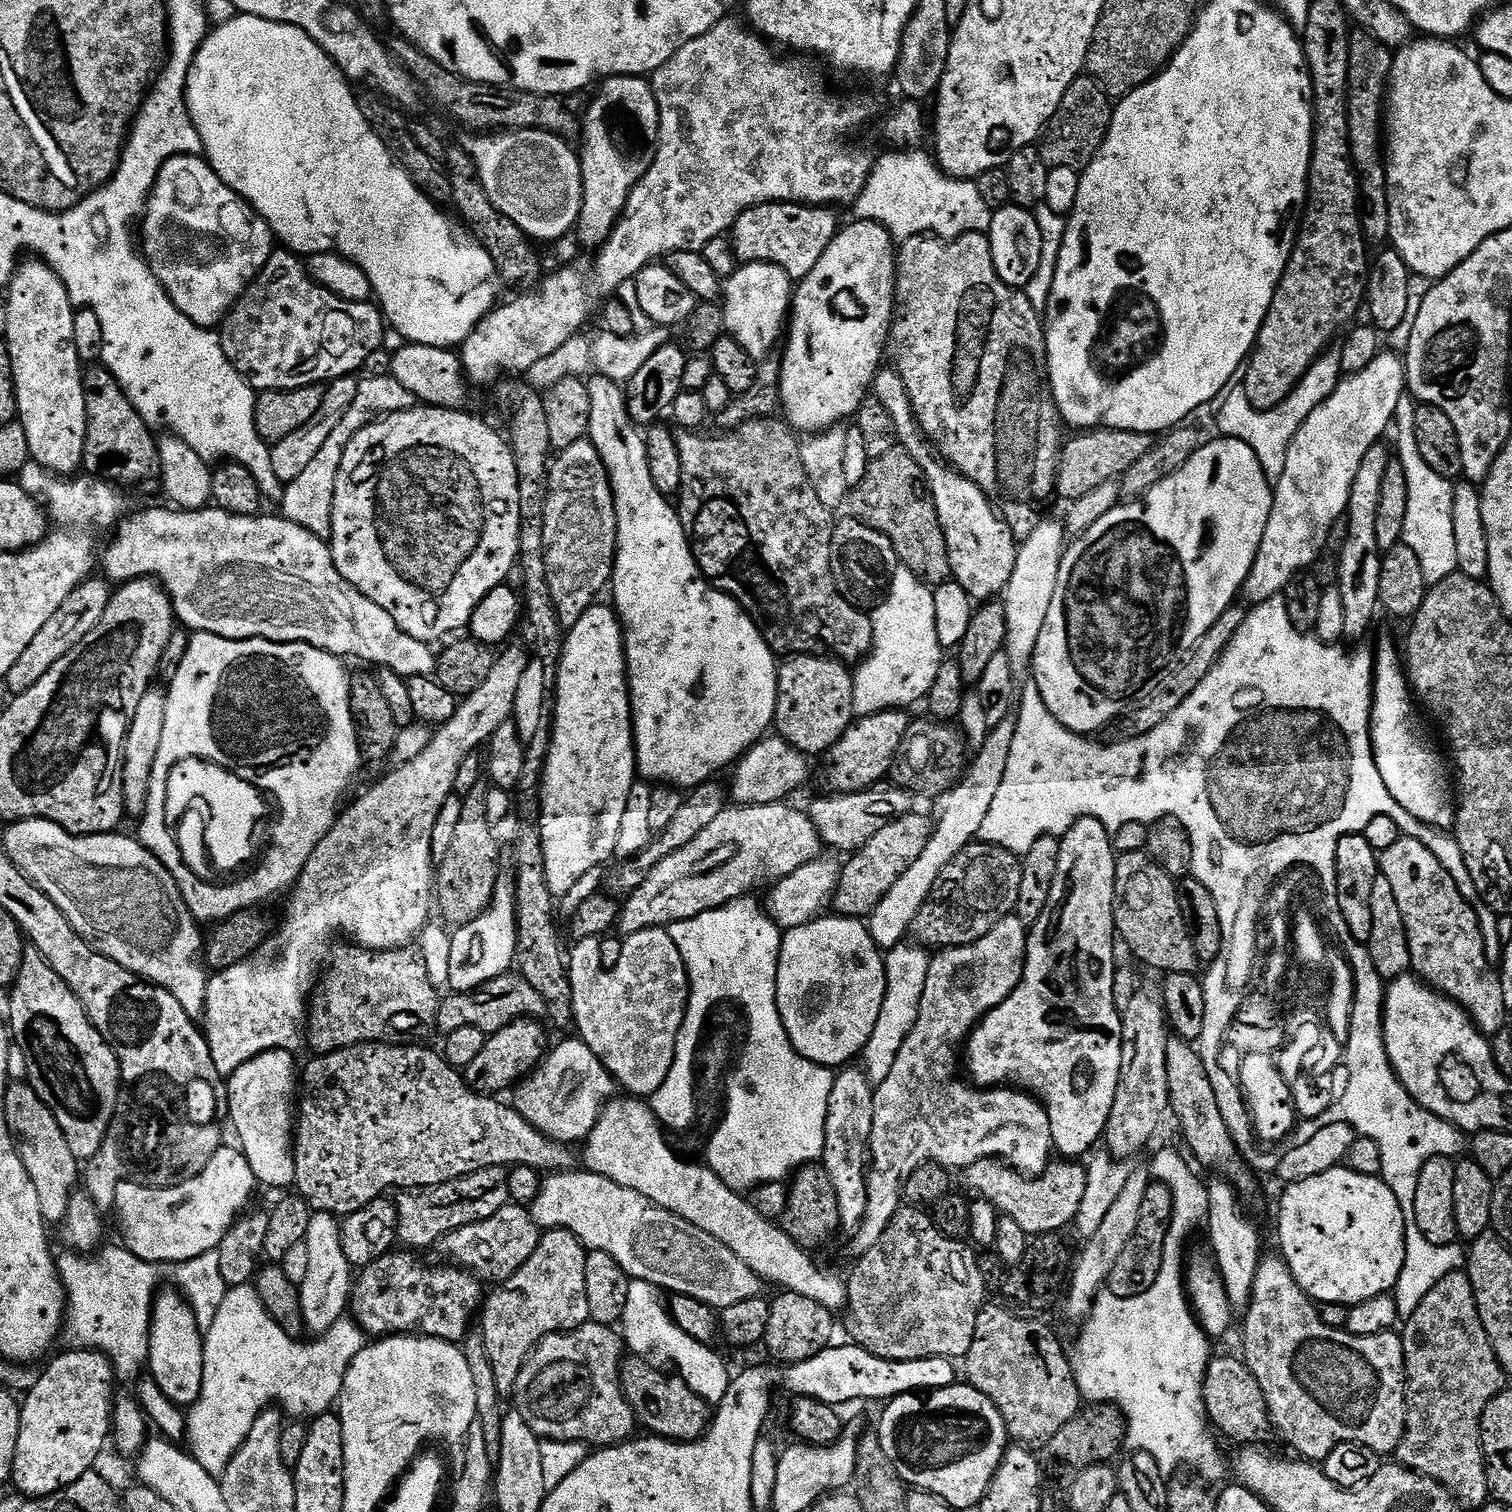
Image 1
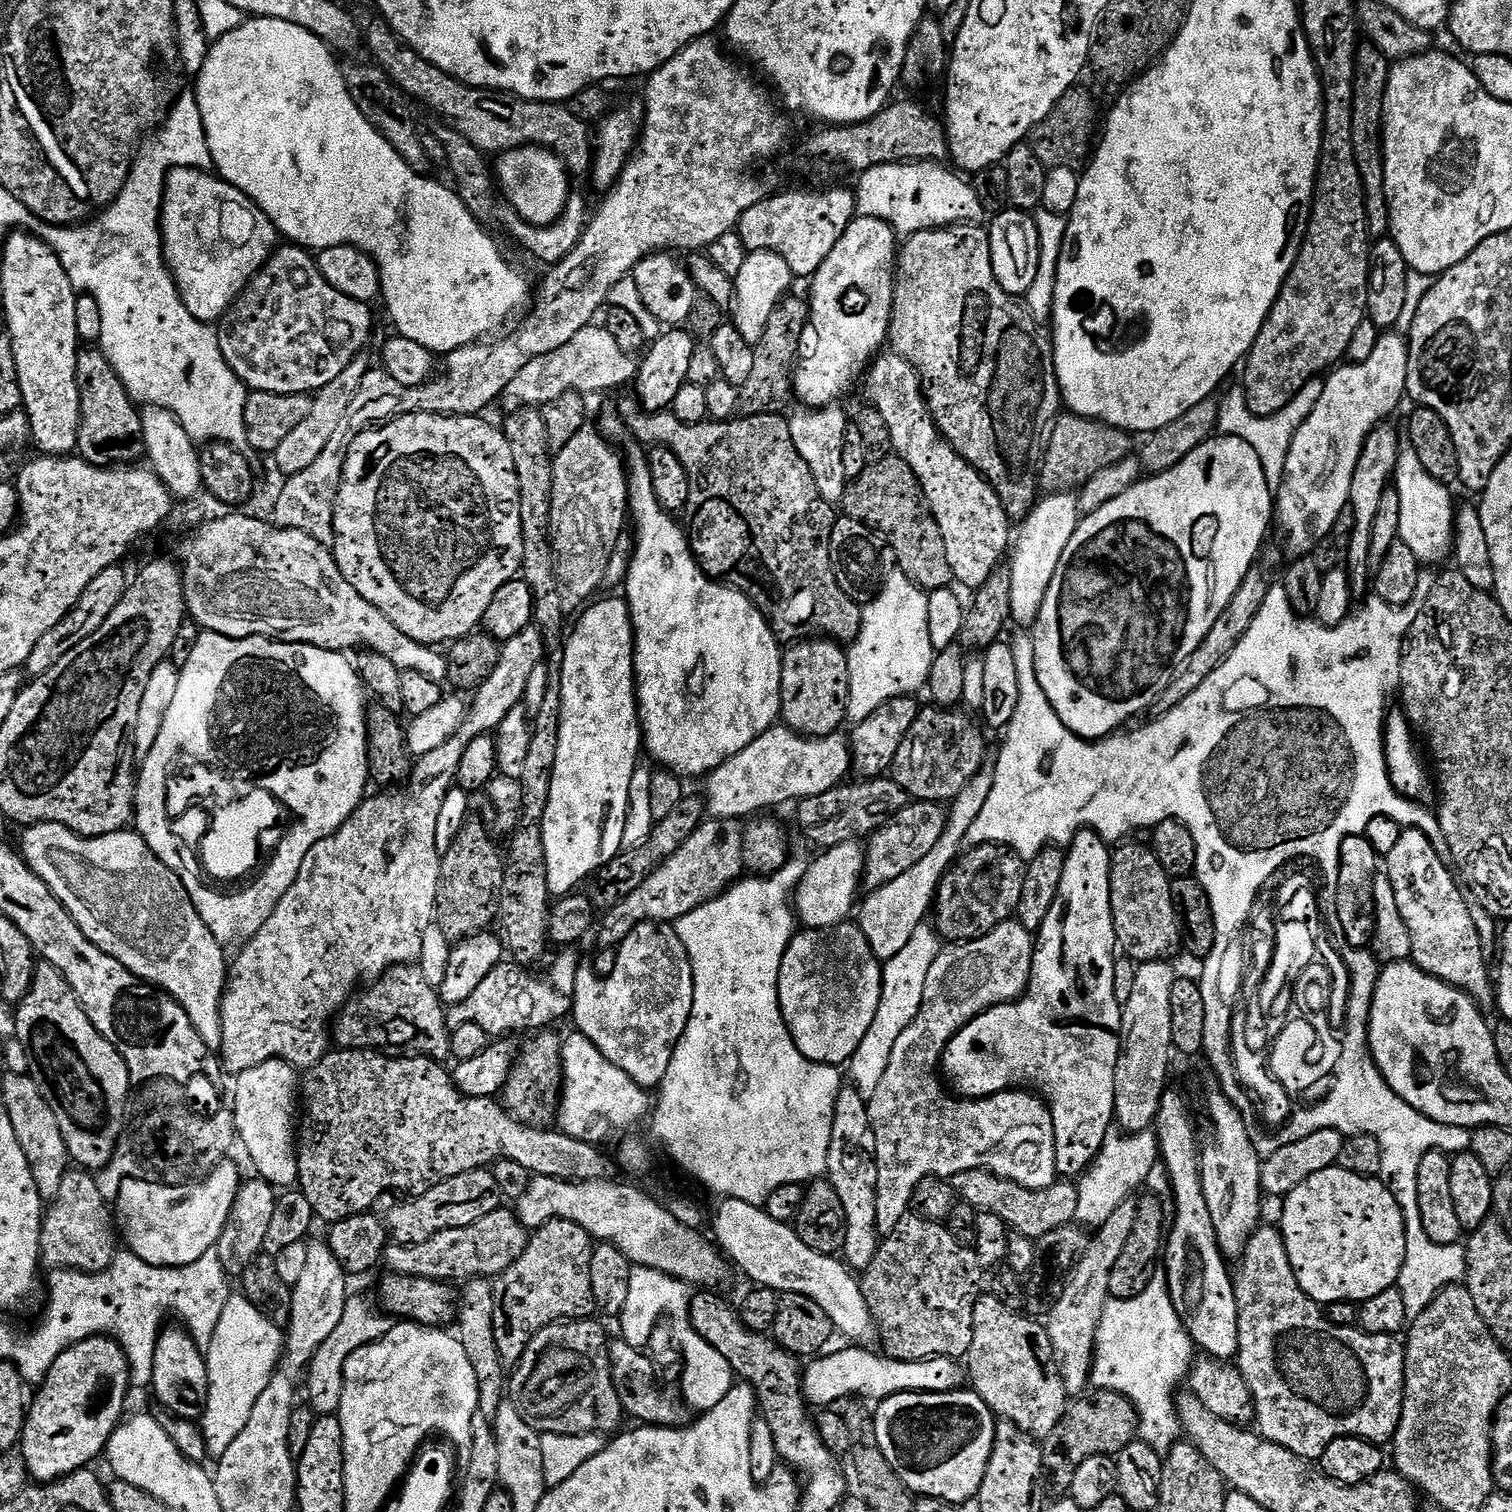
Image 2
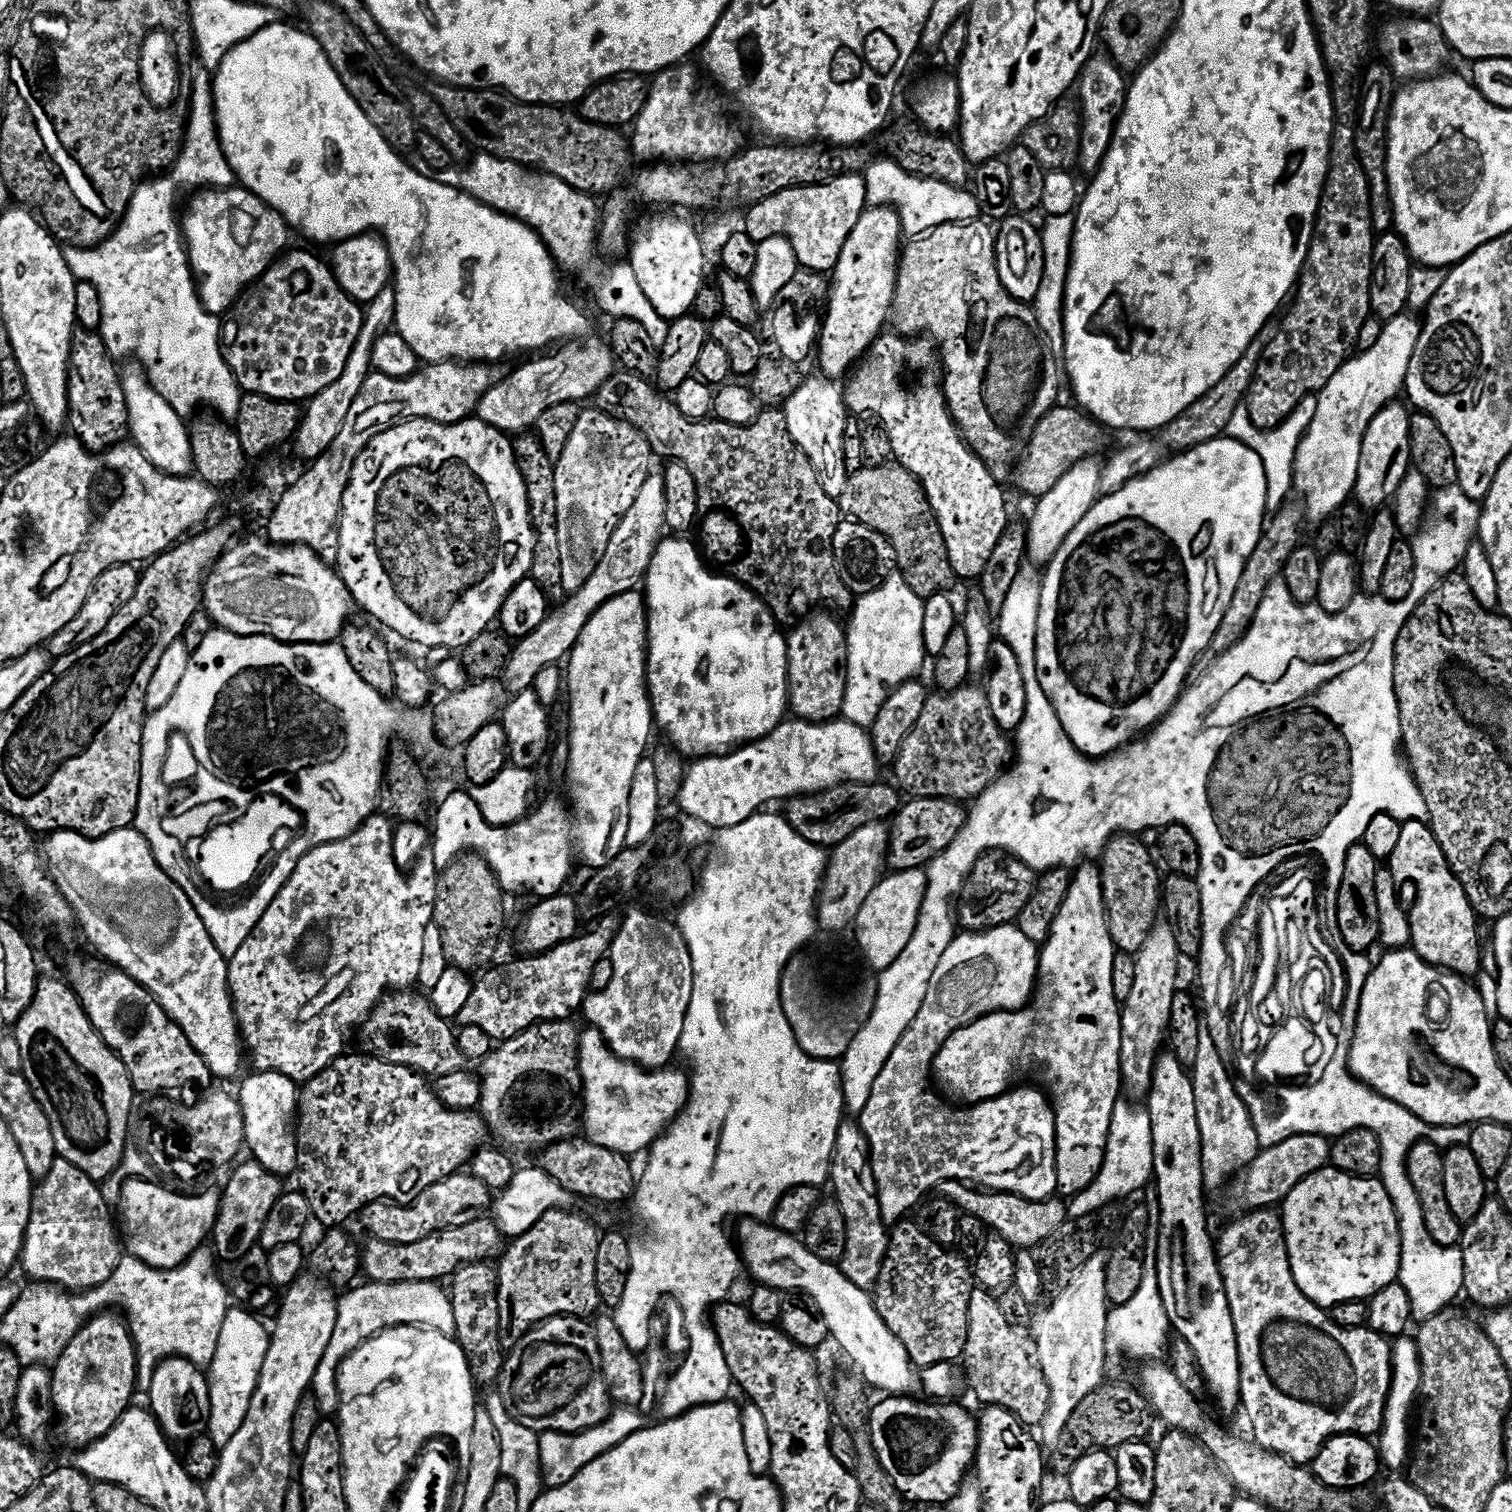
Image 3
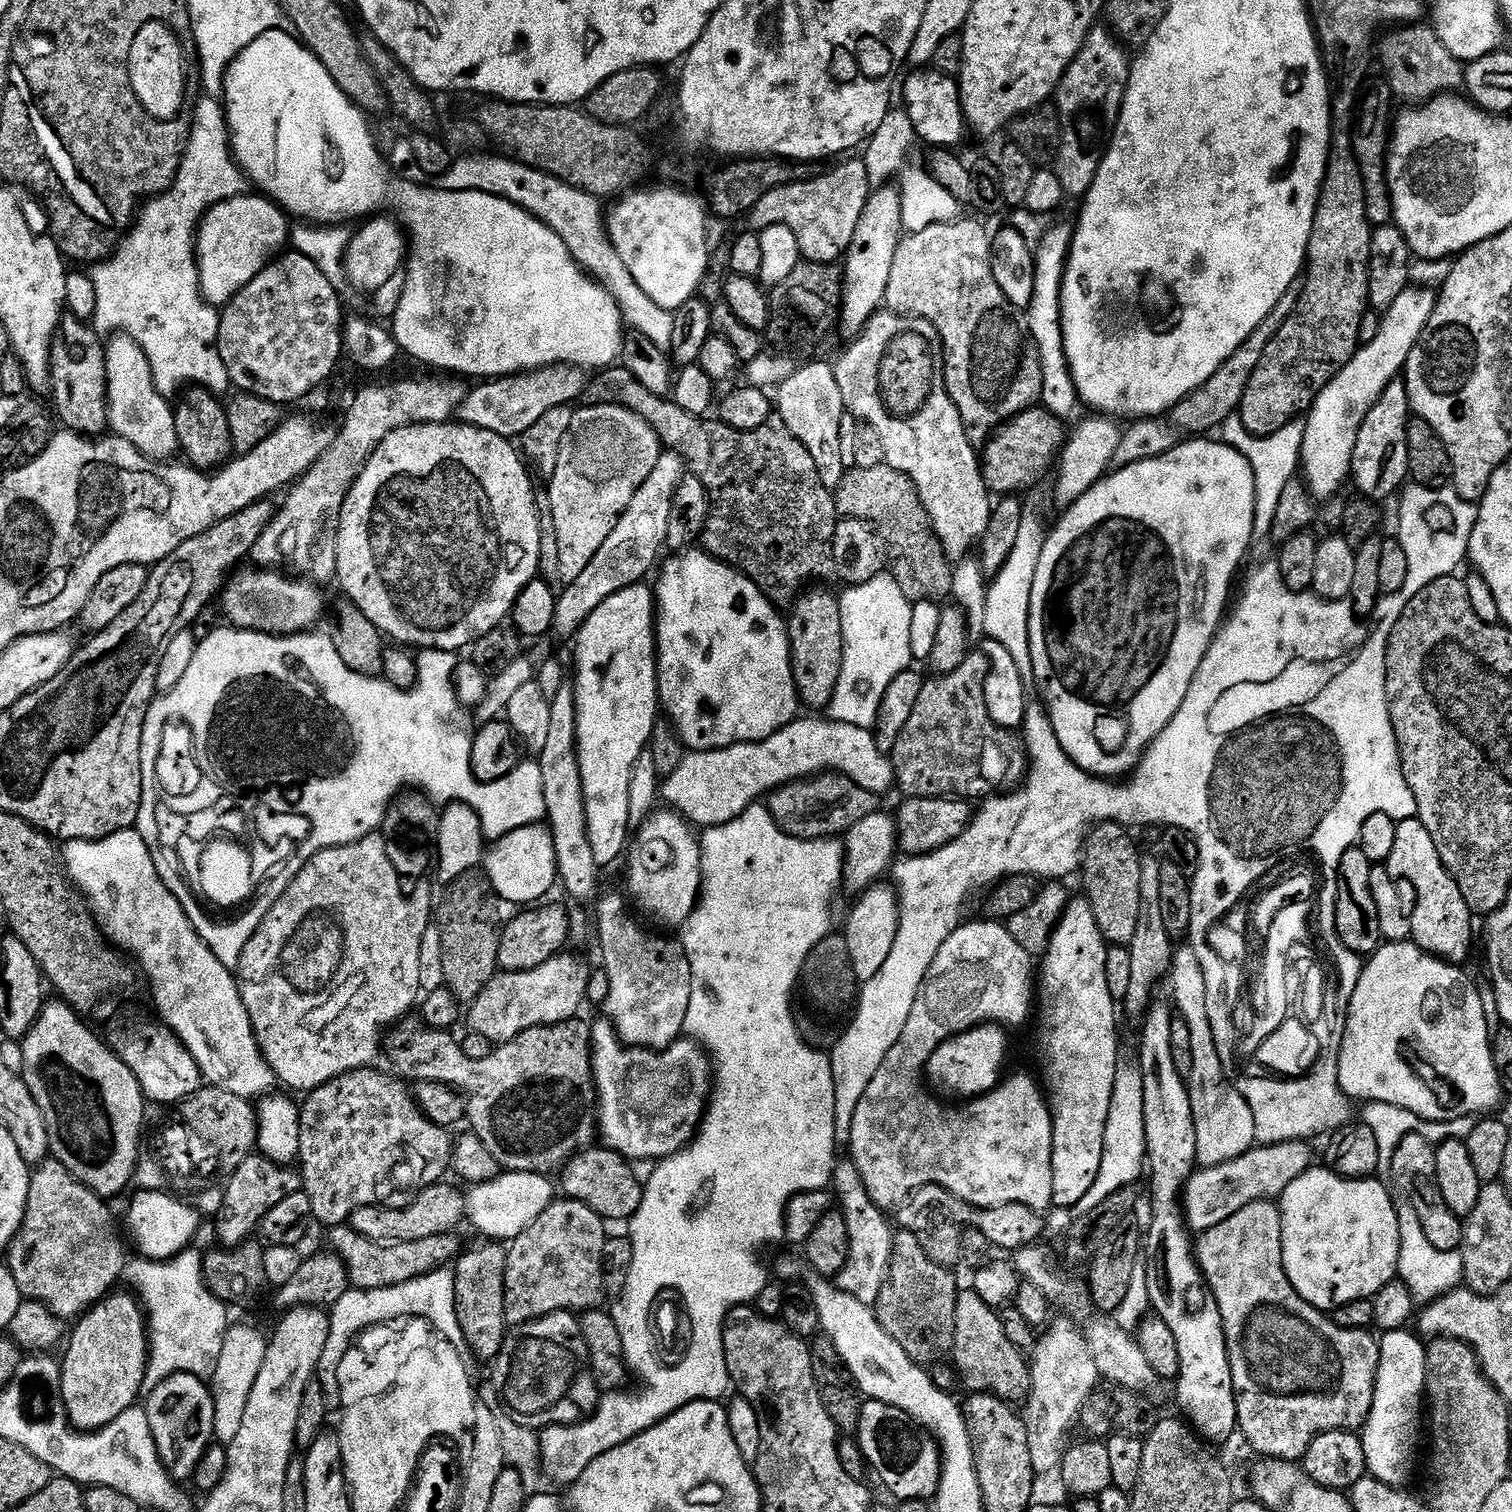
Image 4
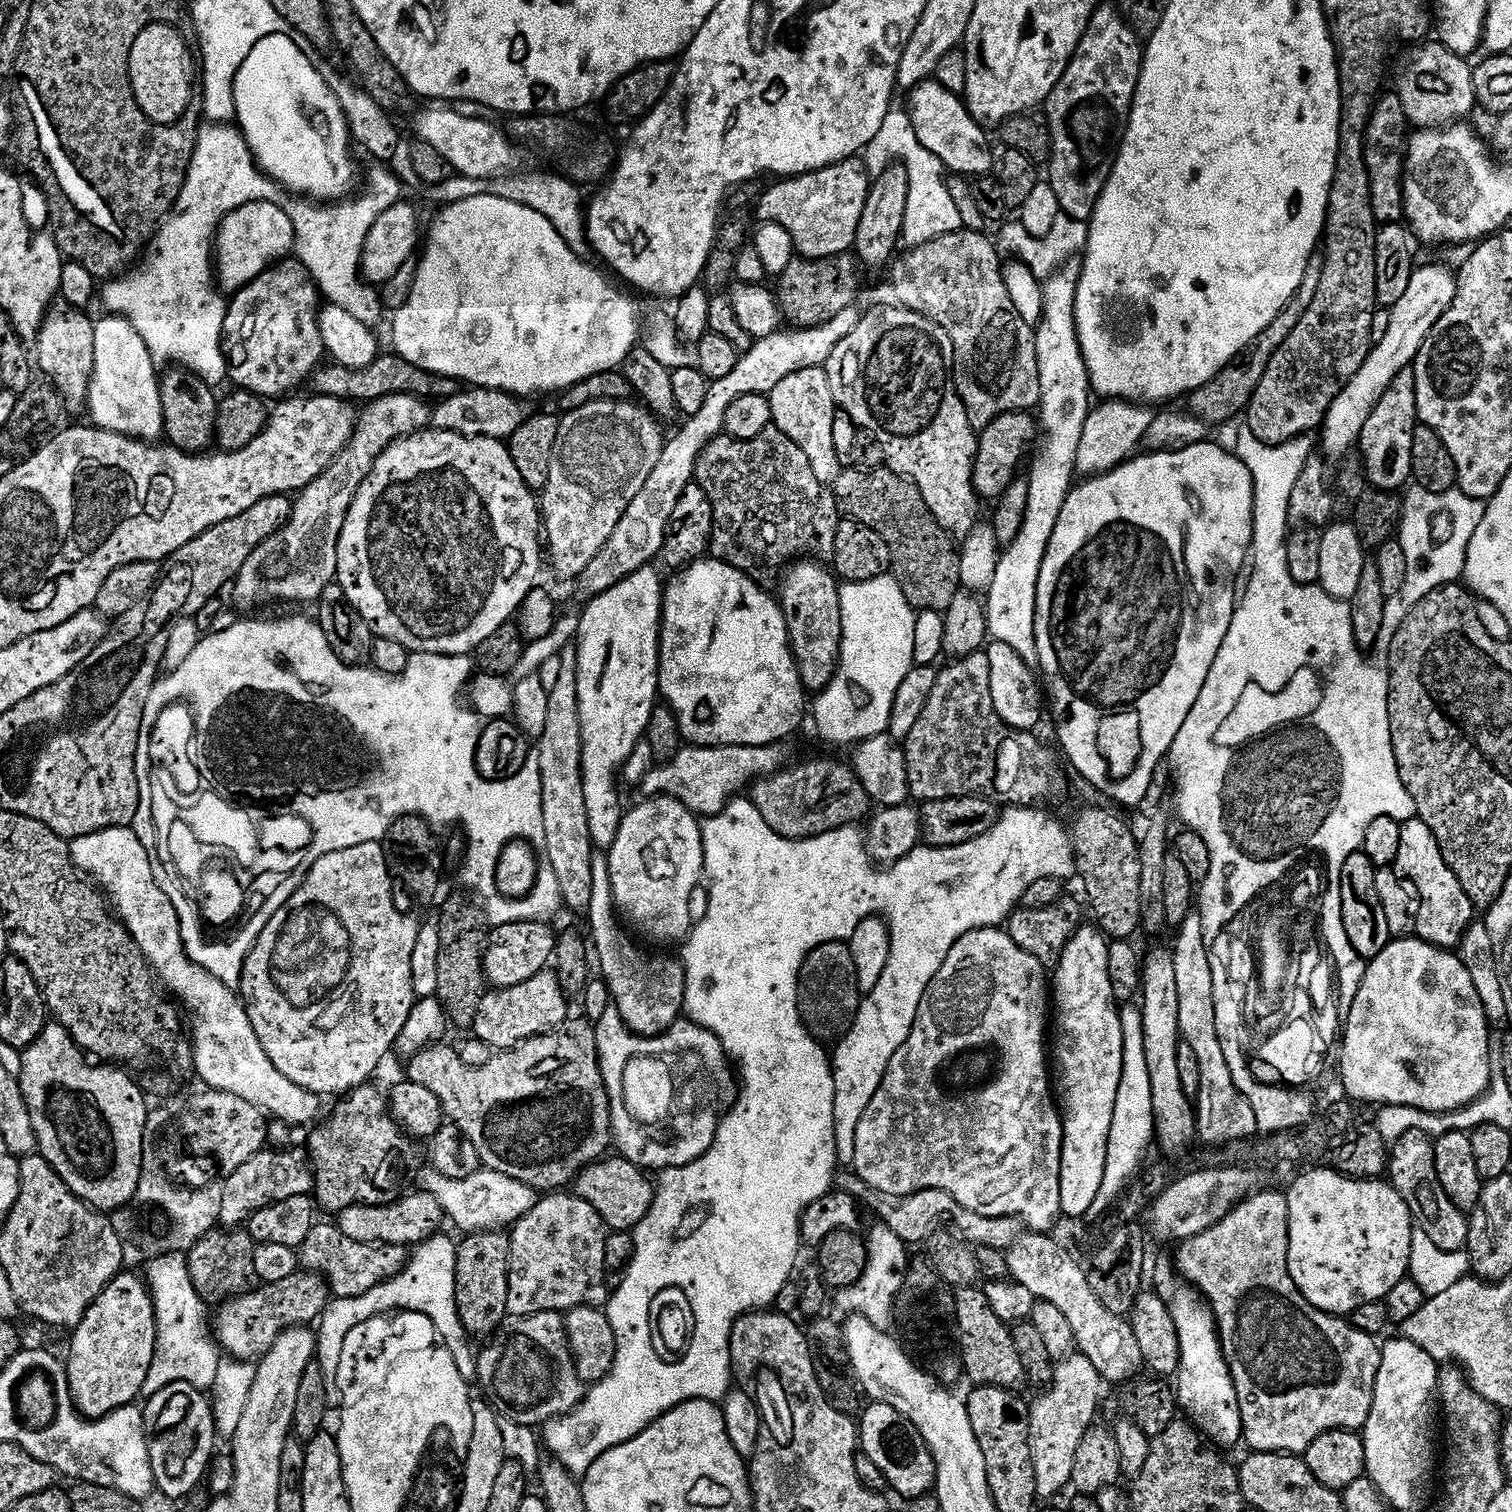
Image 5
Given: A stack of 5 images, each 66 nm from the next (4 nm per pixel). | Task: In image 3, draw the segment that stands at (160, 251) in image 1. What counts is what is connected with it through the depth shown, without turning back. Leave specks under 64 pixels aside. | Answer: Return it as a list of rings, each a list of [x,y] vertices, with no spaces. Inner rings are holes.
[[[243,186],[200,190],[193,196],[196,197],[189,202],[188,213],[182,216],[188,263],[198,281],[204,309],[220,318],[239,300],[241,292],[255,284],[289,247],[290,229],[276,211]]]

